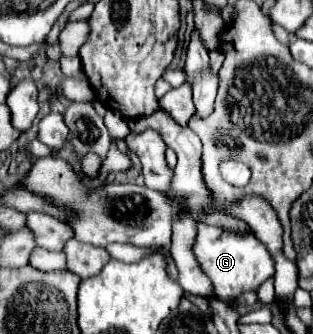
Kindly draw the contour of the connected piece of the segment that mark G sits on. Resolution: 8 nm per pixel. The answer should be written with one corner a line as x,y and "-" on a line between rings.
196,223
194,239
196,261
212,281
212,295
230,303
246,291
256,291
268,277
274,275
274,261
266,247
252,233
230,233
228,229

